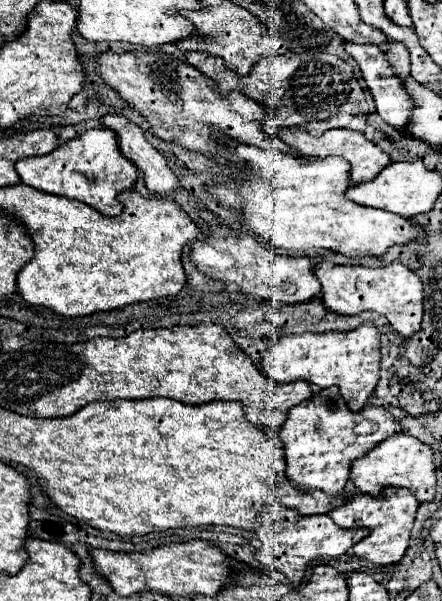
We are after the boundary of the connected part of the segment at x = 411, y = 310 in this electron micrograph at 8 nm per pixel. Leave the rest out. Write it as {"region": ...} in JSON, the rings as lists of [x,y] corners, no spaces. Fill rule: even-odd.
{"region":[[[400,260],[382,266],[316,266],[316,276],[322,284],[322,302],[328,310],[338,314],[354,316],[364,310],[374,310],[384,314],[392,328],[404,338],[420,332],[422,322],[422,282],[420,278],[408,270]]]}

